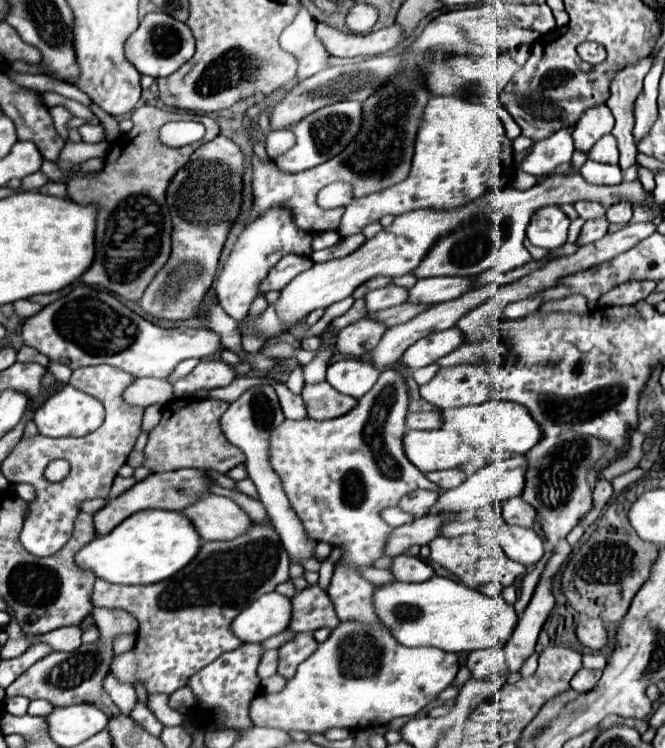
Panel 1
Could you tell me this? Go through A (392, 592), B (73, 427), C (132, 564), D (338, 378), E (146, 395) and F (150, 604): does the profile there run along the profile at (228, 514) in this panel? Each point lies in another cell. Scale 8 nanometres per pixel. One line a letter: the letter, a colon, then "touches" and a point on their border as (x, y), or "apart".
A: apart
B: apart
C: touches (192, 525)
D: apart
E: apart
F: touches (231, 538)

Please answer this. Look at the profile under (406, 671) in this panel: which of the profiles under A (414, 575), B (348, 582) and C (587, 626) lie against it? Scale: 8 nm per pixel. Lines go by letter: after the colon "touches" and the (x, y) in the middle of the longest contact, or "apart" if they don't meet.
A: apart
B: touches (361, 622)
C: apart

